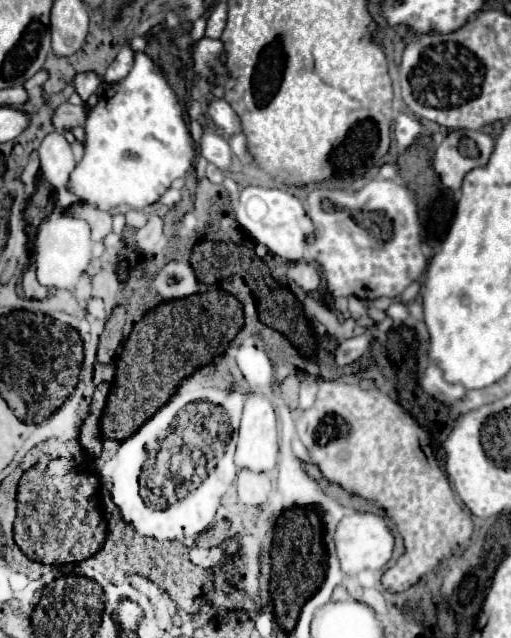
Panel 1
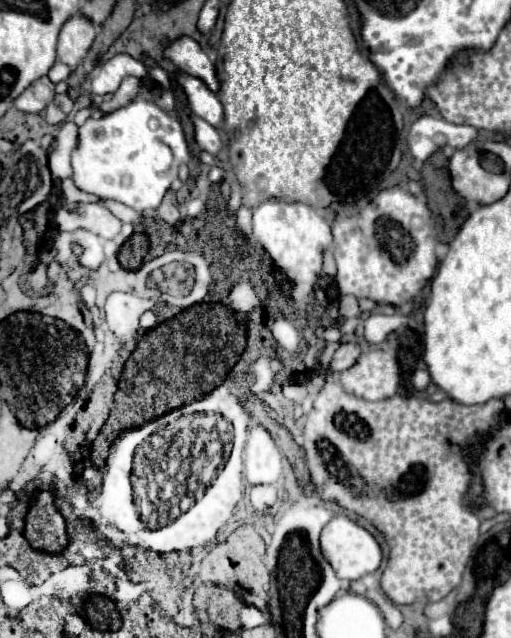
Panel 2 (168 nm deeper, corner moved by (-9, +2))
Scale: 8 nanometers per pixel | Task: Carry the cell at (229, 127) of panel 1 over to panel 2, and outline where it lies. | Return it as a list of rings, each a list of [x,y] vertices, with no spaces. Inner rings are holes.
[[[180,38],[170,48],[166,48],[166,56],[186,70],[190,76],[200,78],[214,94],[220,90],[220,80],[216,76],[216,68],[210,62],[208,54],[202,52],[202,48],[192,38]]]

